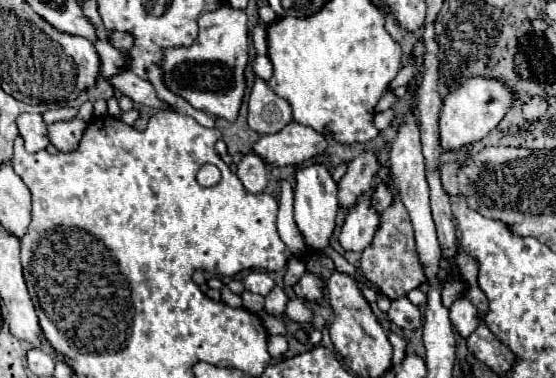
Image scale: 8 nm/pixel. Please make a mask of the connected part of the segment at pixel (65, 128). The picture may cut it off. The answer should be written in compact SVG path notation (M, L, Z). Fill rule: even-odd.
M81 119L53 123L53 125L49 125L49 139L59 151L69 153L79 147L79 141L85 133L85 127L87 127L87 123Z

